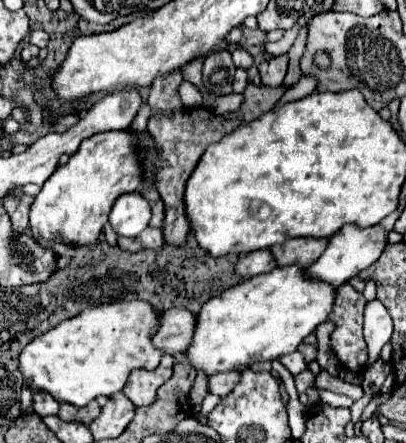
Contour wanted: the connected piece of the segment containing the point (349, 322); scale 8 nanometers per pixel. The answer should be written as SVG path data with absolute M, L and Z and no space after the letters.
M344 283L336 289L334 309L328 315L328 321L334 323L330 335L330 347L336 353L338 361L358 373L368 365L368 349L362 335L362 313L366 299L350 283Z

